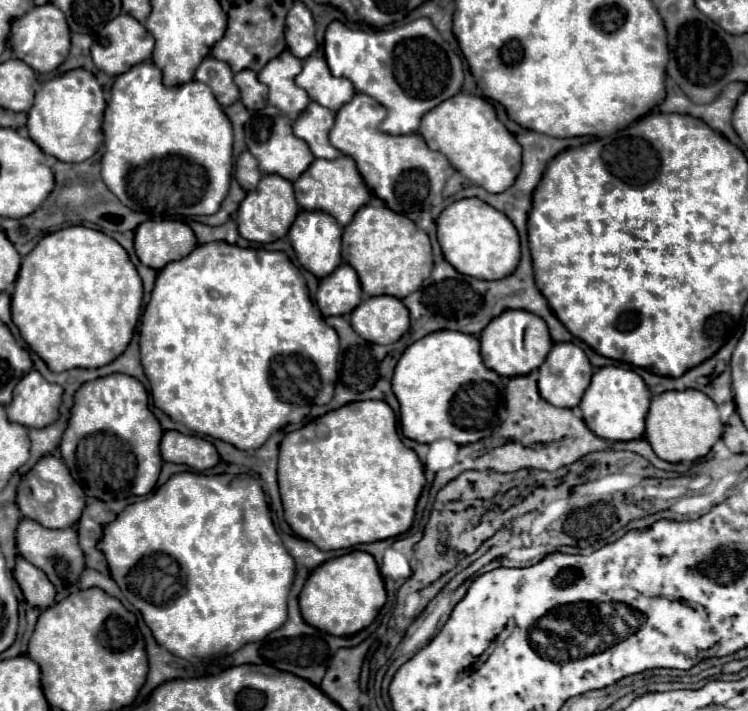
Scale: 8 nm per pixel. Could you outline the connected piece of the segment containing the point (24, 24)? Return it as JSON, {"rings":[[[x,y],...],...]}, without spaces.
{"rings":[[[55,4],[35,6],[25,16],[13,20],[11,32],[13,32],[13,36],[10,37],[13,57],[23,60],[37,72],[53,72],[57,66],[65,62],[69,54],[69,46],[71,46],[69,26],[65,22],[65,14]]]}

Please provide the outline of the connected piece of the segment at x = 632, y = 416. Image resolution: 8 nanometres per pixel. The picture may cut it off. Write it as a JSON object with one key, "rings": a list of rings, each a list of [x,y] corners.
{"rings":[[[603,366],[593,374],[579,408],[589,430],[593,430],[599,438],[615,442],[615,440],[635,440],[643,436],[649,402],[651,392],[637,372],[621,366]]]}

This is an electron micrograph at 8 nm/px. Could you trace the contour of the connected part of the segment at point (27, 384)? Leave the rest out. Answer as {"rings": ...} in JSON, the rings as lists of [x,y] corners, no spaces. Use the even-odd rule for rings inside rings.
{"rings":[[[37,370],[21,378],[13,390],[13,402],[5,408],[9,422],[25,428],[45,428],[59,418],[63,386],[47,382]]]}

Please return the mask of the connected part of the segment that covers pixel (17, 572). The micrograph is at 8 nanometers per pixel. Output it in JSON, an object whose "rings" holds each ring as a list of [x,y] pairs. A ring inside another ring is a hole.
{"rings":[[[25,558],[17,560],[13,576],[15,576],[17,584],[21,586],[25,600],[31,606],[43,610],[55,602],[55,586],[49,582],[49,578],[45,576],[43,570],[33,566]]]}

